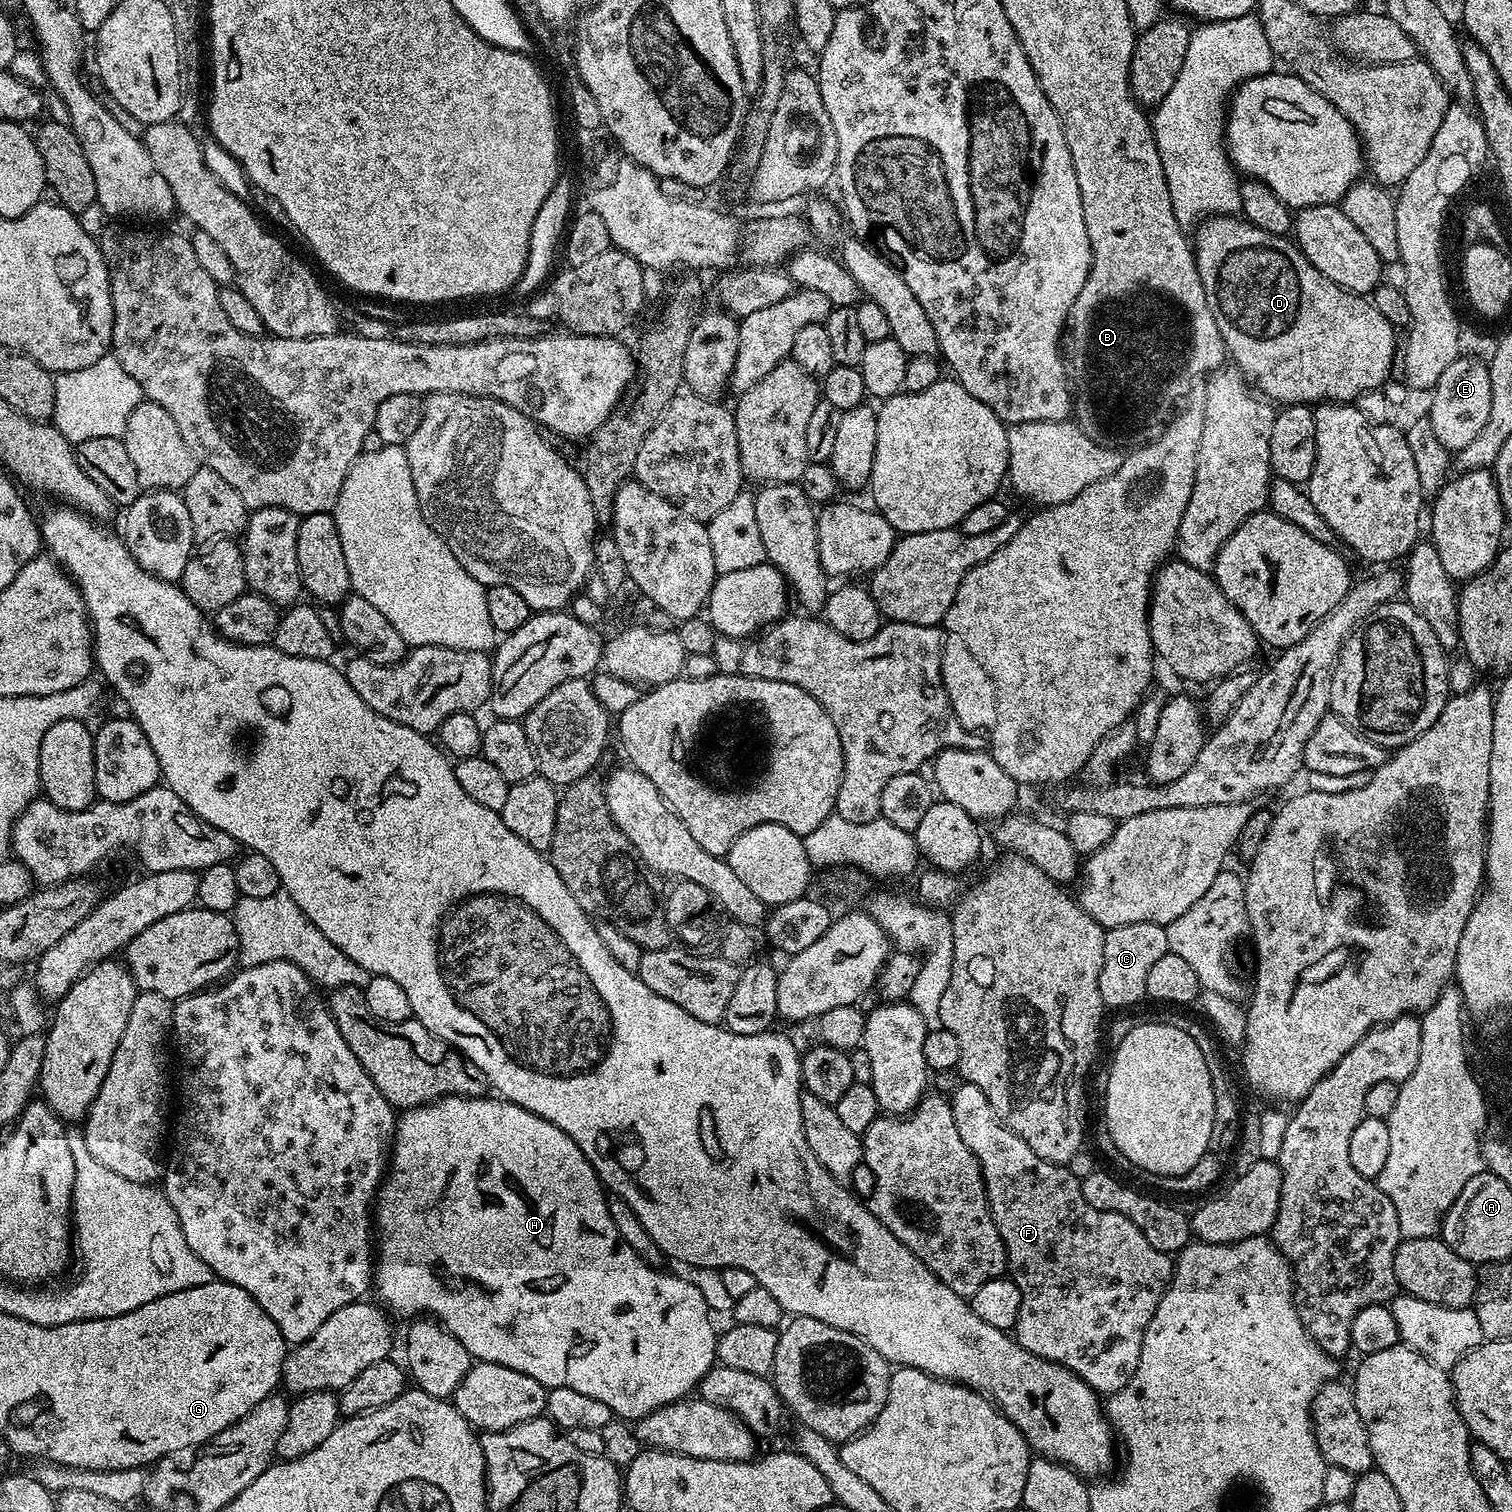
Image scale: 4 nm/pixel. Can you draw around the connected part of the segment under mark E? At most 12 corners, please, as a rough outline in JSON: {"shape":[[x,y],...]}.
{"shape":[[1460,355],[1432,389],[1428,417],[1449,452],[1489,420],[1488,364]]}

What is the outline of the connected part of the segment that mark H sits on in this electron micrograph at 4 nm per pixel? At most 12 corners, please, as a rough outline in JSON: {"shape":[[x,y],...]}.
{"shape":[[509,1100],[399,1113],[374,1296],[641,1420],[717,1363],[691,1279]]}

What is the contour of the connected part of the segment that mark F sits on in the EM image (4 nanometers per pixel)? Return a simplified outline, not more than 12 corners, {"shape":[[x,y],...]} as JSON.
{"shape":[[967,1082],[1017,1342],[1098,1394],[1138,1370],[1169,1253],[1094,1210]]}

